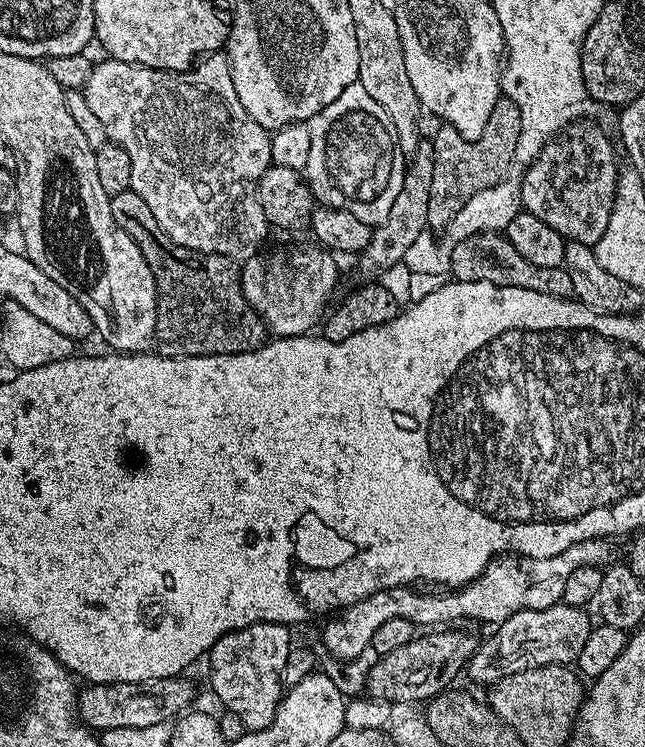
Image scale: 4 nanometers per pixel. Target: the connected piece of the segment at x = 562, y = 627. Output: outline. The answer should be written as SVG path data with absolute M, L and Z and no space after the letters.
M561 602L546 610L522 610L506 618L493 631L496 633L479 645L468 662L466 676L476 684L491 686L527 668L541 668L547 664L571 665L594 627L593 617L586 613L584 608Z

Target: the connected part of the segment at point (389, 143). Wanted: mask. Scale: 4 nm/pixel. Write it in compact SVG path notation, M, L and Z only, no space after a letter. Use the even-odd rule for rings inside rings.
M359 83L346 86L330 106L307 121L310 152L302 172L321 205L341 208L370 225L383 224L404 188L404 164L398 157L390 114Z

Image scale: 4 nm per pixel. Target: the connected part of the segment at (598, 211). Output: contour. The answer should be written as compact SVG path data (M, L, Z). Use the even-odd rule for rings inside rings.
M577 122L562 129L545 143L538 158L523 169L520 203L523 211L542 218L546 226L554 226L565 241L573 240L595 246L606 234L610 210L614 210L616 183L620 168L616 164L618 148L596 122Z

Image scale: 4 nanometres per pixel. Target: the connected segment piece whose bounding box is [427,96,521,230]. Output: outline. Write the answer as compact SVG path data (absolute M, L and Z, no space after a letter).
M502 96L476 140L462 138L449 124L441 123L439 127L432 136L432 180L427 181L428 228L432 230L443 230L474 194L494 187L508 176L515 165L521 115L517 104Z

